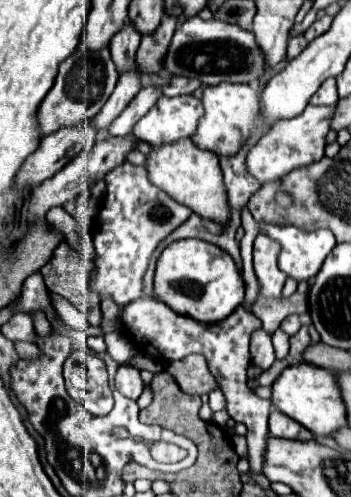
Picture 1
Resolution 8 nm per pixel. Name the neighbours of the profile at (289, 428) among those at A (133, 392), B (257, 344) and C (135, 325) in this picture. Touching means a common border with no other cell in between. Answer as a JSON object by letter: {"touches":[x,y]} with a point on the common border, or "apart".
{"A":"apart","B":"apart","C":{"touches":[268,421]}}

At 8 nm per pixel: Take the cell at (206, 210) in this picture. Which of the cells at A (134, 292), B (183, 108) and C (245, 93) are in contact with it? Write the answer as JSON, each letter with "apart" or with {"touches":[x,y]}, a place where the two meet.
{"A":{"touches":[165,191]},"B":{"touches":[172,141]},"C":{"touches":[204,149]}}

